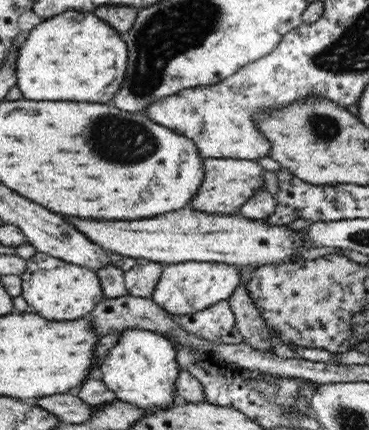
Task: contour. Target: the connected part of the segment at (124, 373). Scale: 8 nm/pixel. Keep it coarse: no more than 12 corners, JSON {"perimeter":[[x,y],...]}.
{"perimeter":[[124,330],[100,366],[118,400],[172,407],[178,352],[155,331]]}

